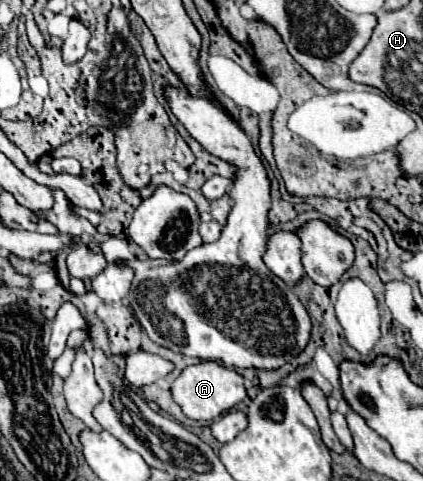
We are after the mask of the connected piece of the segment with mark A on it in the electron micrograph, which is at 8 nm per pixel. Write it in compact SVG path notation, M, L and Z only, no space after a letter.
M201 361L199 365L189 365L187 369L183 369L183 373L171 385L171 395L189 419L209 421L231 411L245 399L247 393L243 387L243 377L237 371L227 369L225 365L215 361Z

